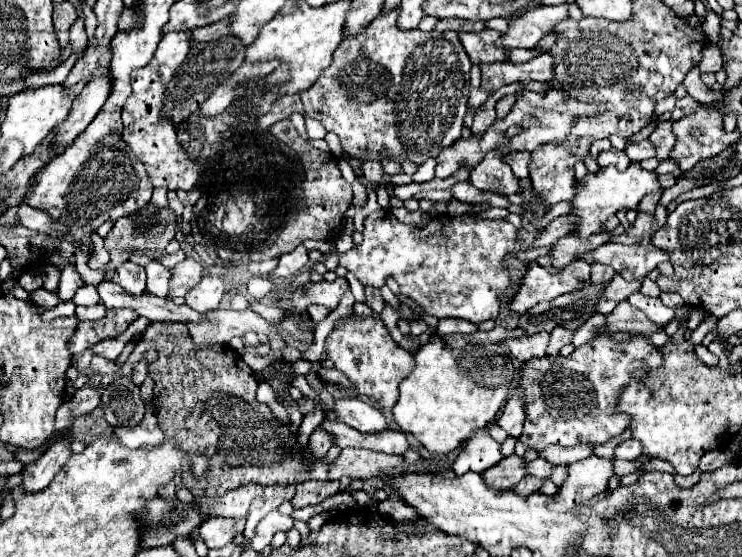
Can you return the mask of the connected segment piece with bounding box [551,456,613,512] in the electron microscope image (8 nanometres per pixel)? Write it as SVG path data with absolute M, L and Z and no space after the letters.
M589 456L581 462L571 464L567 478L557 488L551 508L557 512L565 512L605 492L609 478L613 476L611 460L613 458Z

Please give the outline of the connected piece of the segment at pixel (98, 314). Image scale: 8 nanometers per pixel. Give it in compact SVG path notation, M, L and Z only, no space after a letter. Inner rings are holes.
M98 303L93 306L77 306L76 317L79 321L95 321L103 318L107 313L107 308L102 304Z

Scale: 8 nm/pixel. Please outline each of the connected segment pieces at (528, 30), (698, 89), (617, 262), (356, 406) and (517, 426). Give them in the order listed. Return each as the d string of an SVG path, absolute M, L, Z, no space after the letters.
M567 4L537 6L521 16L509 20L509 28L497 40L503 48L533 48L545 34L553 30L553 24L567 18Z
M697 66L689 70L689 74L685 76L683 86L687 88L689 96L693 96L697 102L711 102L711 100L715 100L715 98L719 100L719 92L709 90L709 88L701 82L701 78L699 78L699 68L697 68Z
M603 244L591 252L583 252L577 256L577 260L583 260L587 264L607 264L617 274L621 274L625 280L637 280L643 282L647 274L661 262L669 260L665 252L649 246L621 246L621 244Z
M357 398L335 400L333 414L337 416L339 422L343 422L359 432L381 432L387 428L385 416L377 408L369 406L363 400L357 400Z
M515 394L505 404L505 410L503 410L501 418L497 420L497 424L507 432L507 436L519 438L521 432L523 432L523 420L525 420L525 408L521 404L521 398Z

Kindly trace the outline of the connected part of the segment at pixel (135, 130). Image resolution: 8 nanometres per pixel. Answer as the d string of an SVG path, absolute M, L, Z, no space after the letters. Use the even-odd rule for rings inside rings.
M169 32L161 38L161 44L157 46L157 52L153 54L153 60L131 74L133 94L129 96L129 102L125 102L121 118L123 118L123 140L127 142L129 150L145 164L149 178L153 180L153 186L167 186L169 190L191 190L203 170L205 160L193 158L185 152L185 148L177 142L177 134L173 124L167 118L161 118L163 98L167 92L169 80L173 80L173 72L181 66L189 52L189 38L185 32Z

